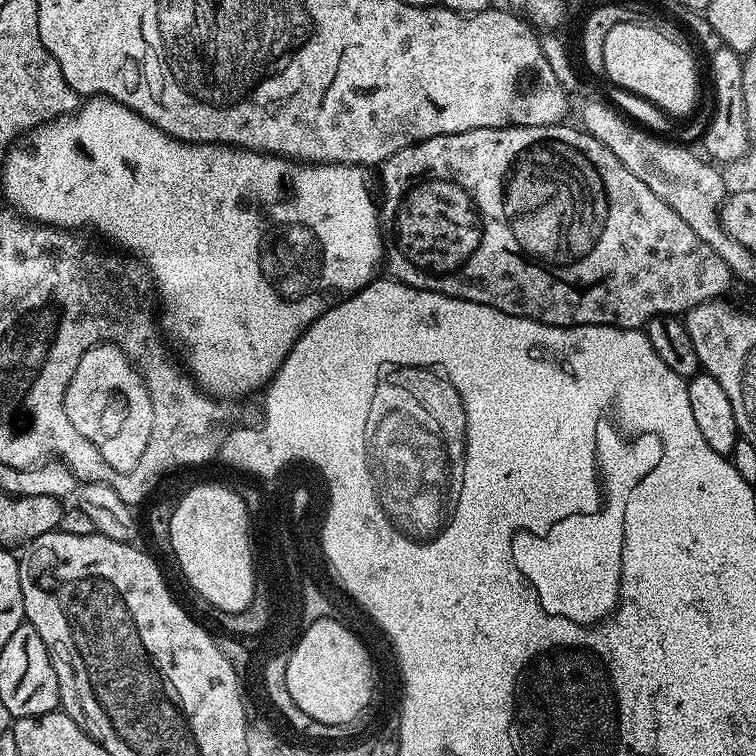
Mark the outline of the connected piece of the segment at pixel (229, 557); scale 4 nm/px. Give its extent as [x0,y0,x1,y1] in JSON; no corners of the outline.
[166,484,256,613]

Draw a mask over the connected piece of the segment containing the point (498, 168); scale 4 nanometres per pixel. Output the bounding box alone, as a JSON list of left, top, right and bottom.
[378,122,734,329]

